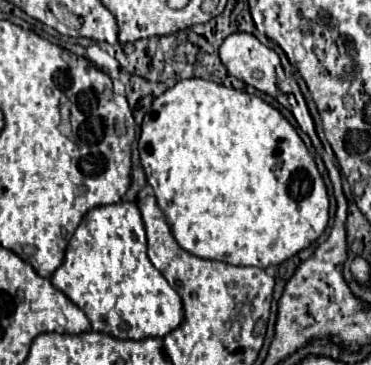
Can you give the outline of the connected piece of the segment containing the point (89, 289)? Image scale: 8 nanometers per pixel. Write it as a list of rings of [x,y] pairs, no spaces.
[[[130,201],[90,209],[76,227],[64,261],[50,281],[86,313],[92,331],[118,339],[164,337],[184,319],[180,295],[148,259],[144,223],[138,207]]]

